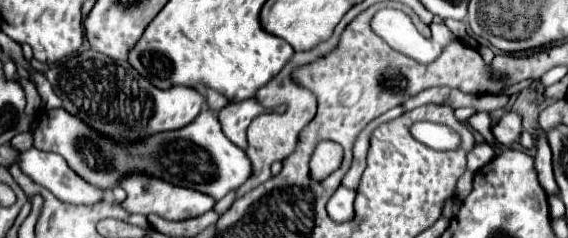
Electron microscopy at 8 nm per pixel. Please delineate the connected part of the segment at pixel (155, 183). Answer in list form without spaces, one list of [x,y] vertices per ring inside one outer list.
[[[129,173],[129,177],[125,177],[125,181],[121,181],[121,187],[127,191],[127,199],[123,203],[123,207],[127,211],[141,213],[141,215],[155,213],[169,221],[183,221],[183,219],[203,215],[203,213],[211,211],[215,205],[215,199],[205,193],[197,193],[193,189],[185,189],[179,185],[169,185],[169,181],[161,181],[159,177],[145,177],[145,173]]]

